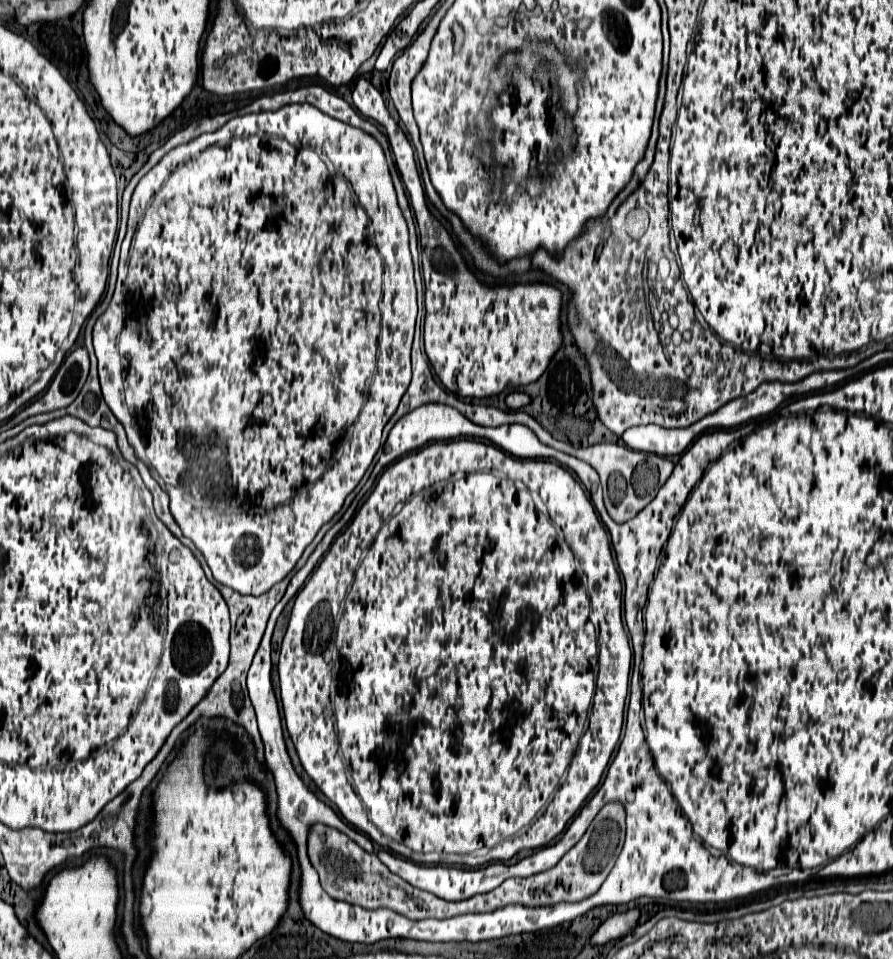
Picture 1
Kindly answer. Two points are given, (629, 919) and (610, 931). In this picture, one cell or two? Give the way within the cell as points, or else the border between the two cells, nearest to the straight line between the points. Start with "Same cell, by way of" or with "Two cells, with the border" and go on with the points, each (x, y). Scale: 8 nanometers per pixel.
Same cell, by way of (620, 924)

